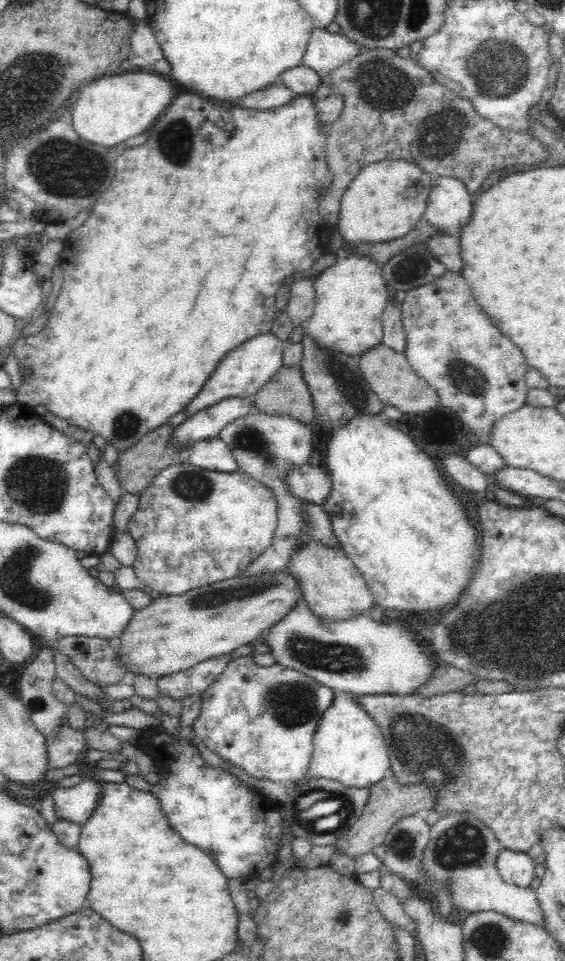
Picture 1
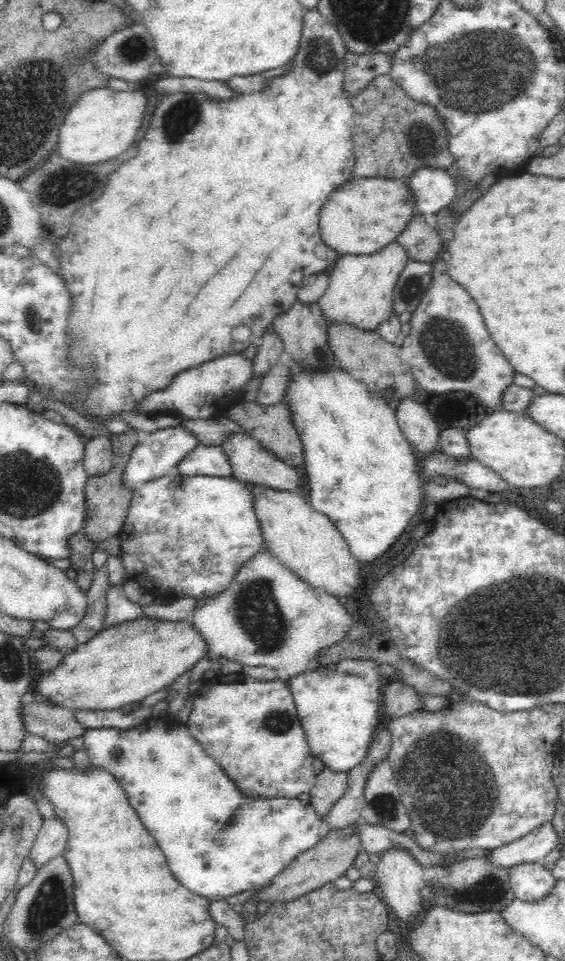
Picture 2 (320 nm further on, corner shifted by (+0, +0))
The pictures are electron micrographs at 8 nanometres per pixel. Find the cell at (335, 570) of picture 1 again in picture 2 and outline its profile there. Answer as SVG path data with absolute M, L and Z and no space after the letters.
M242 482L242 485L250 489L253 494L253 509L256 514L261 532L263 534L265 548L267 548L284 566L287 566L294 574L297 574L304 582L315 586L318 590L332 594L341 599L360 599L363 587L360 584L359 562L350 552L345 538L334 527L334 524L326 517L326 514L314 510L302 494L276 490L267 486L256 486L251 482Z

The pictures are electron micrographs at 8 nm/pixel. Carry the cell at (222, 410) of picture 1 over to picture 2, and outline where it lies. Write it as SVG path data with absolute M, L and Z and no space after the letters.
M176 426L151 432L142 444L138 444L122 472L124 486L134 490L145 482L170 475L175 472L176 466L198 445L194 433Z

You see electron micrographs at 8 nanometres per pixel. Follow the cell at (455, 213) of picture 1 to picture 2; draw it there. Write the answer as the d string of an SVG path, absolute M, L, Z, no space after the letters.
M422 167L408 177L417 208L425 218L445 209L457 194L455 177L444 169Z

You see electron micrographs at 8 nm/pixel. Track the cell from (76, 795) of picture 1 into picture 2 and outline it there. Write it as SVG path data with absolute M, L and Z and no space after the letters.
M58 817L44 819L34 846L29 852L30 861L40 870L52 858L58 858L63 854L67 840L68 829Z

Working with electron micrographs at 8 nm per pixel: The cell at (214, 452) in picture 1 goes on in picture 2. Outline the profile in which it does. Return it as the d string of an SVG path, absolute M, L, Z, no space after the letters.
M198 444L176 466L175 472L186 476L204 475L230 477L233 474L232 467L221 446L205 446Z

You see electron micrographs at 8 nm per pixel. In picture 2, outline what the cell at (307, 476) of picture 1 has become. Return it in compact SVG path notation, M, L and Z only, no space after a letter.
M245 432L232 433L229 437L226 437L221 448L230 462L233 470L232 475L239 481L251 482L256 486L267 486L276 490L301 494L299 489L302 487L302 479L298 475L298 470L296 471L296 468L286 464L286 462L279 460L274 454L268 452L249 434Z

